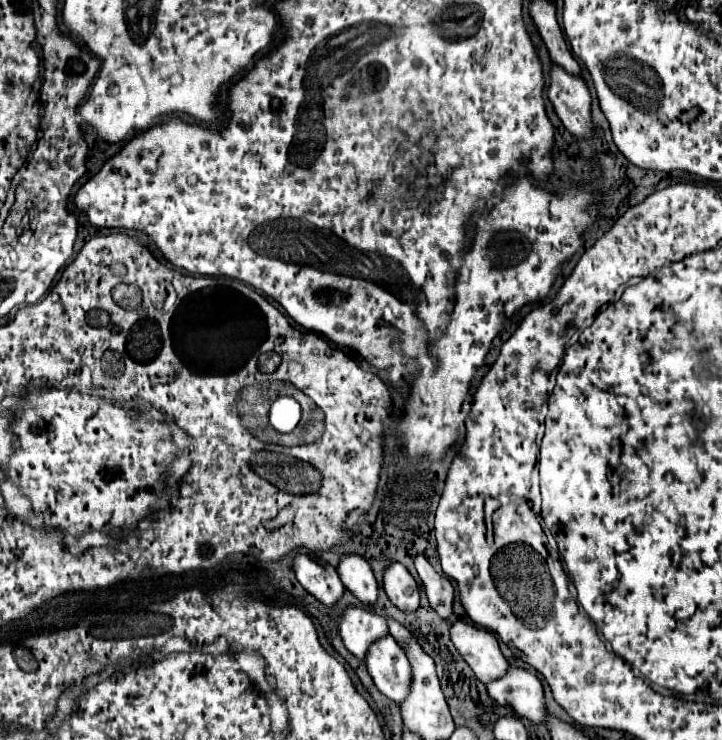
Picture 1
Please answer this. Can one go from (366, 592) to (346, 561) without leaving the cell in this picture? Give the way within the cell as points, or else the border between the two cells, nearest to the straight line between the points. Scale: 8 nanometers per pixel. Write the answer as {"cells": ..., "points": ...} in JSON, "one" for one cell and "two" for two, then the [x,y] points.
{"cells":"one","points":[[365,593]]}

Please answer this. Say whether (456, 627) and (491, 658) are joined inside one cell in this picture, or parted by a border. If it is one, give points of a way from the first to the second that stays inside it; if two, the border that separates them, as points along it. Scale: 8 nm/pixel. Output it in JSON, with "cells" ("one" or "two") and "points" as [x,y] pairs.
{"cells":"one","points":[[475,647]]}

